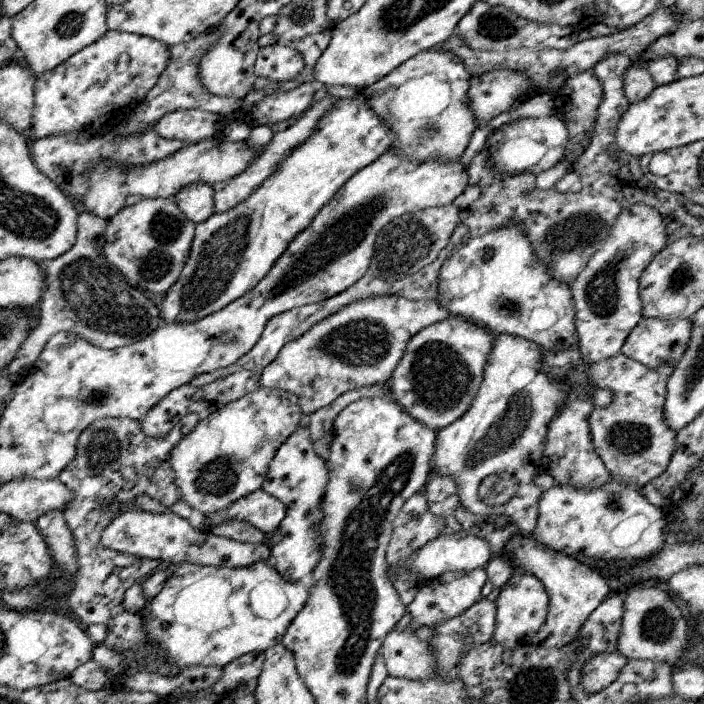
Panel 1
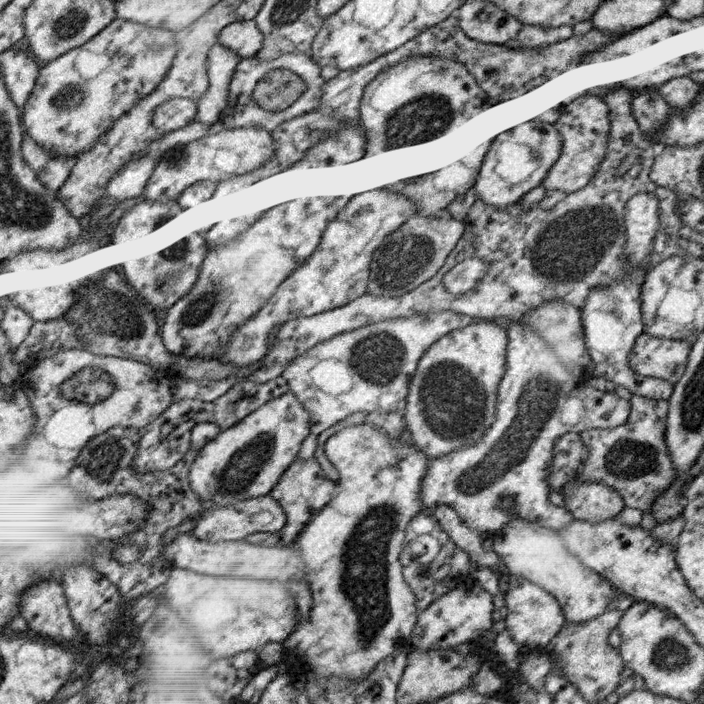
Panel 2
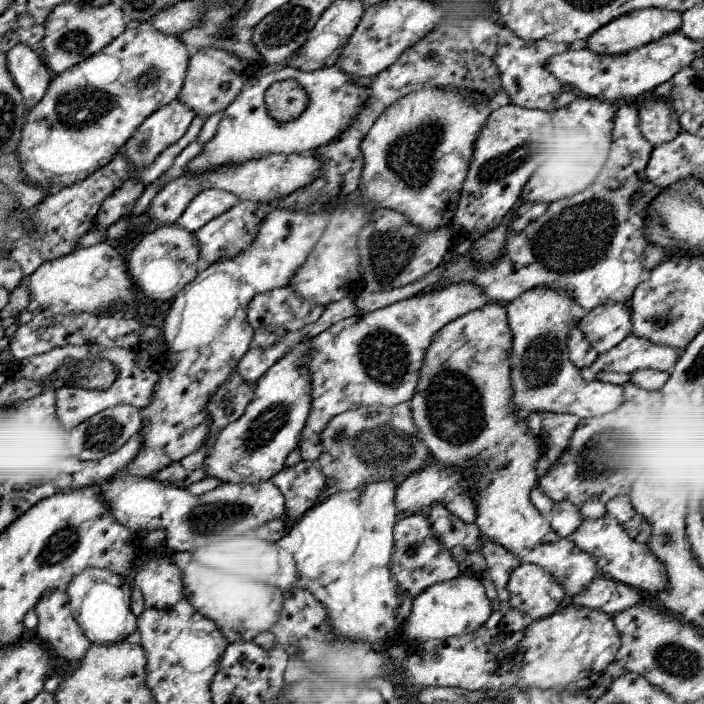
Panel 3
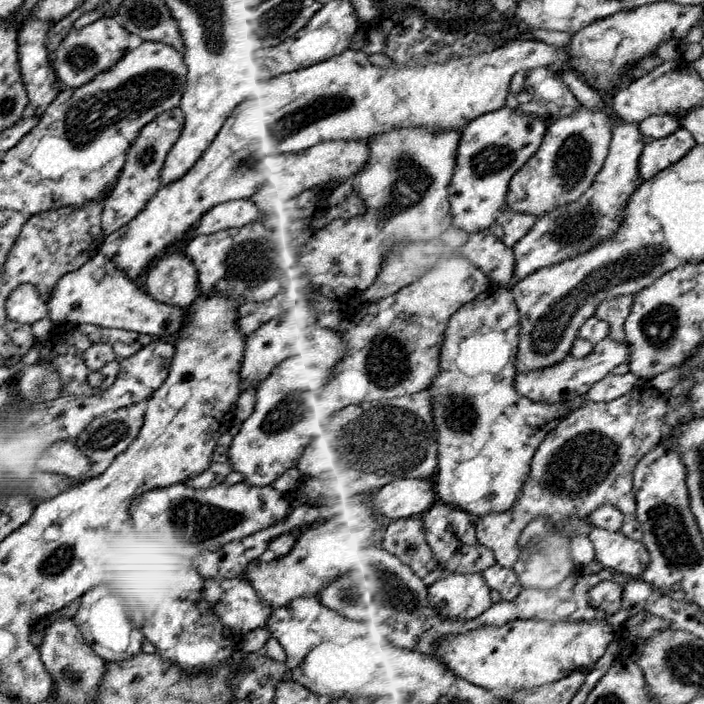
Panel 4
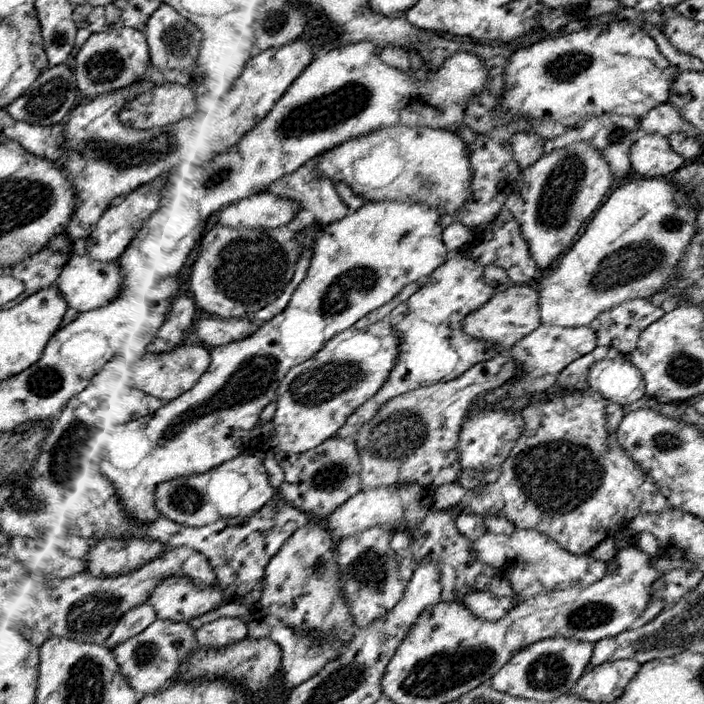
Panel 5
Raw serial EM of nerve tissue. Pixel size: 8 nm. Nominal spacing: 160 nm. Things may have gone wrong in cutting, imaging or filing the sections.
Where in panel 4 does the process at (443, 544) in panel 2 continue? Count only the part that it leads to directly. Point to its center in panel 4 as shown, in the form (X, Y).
(404, 538)

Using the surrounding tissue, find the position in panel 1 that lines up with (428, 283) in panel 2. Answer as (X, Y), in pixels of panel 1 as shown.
(423, 272)

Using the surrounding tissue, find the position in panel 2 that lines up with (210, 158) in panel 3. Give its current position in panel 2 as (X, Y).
(205, 147)

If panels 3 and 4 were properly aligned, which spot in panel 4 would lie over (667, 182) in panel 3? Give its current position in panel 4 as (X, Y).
(665, 175)

